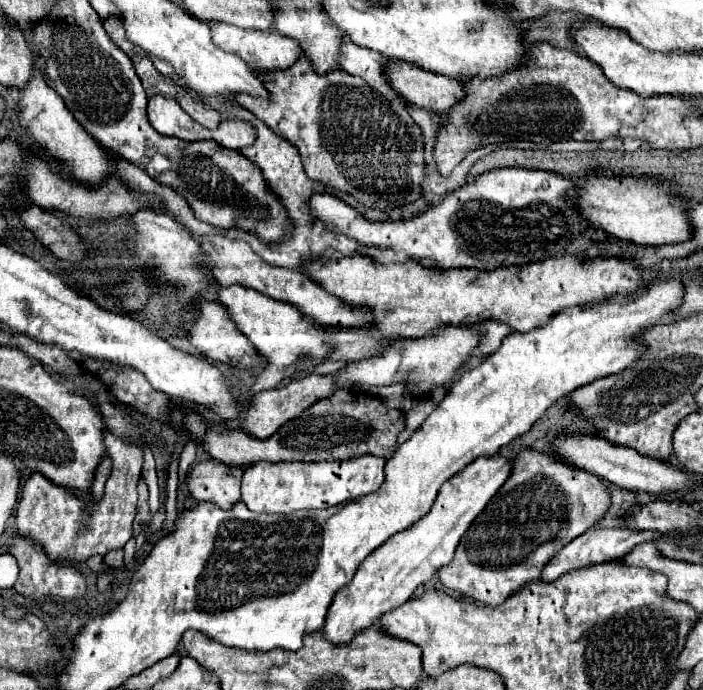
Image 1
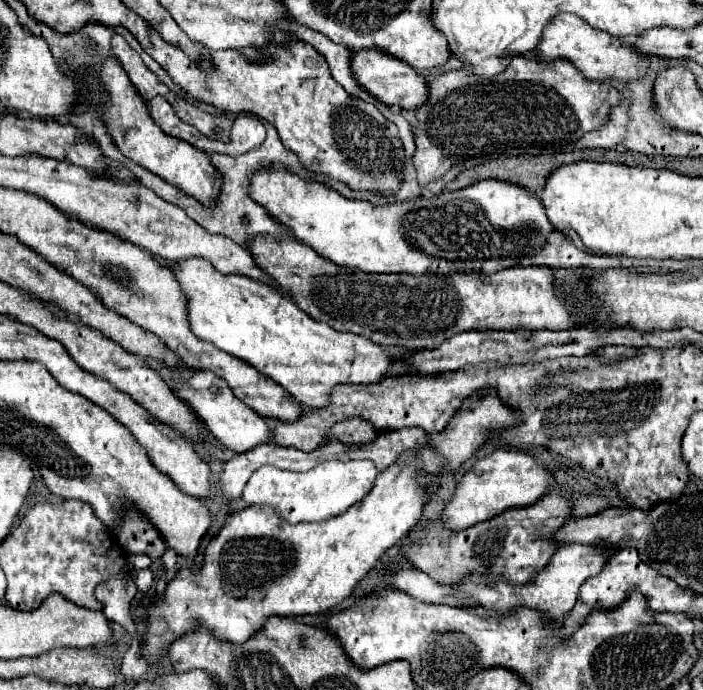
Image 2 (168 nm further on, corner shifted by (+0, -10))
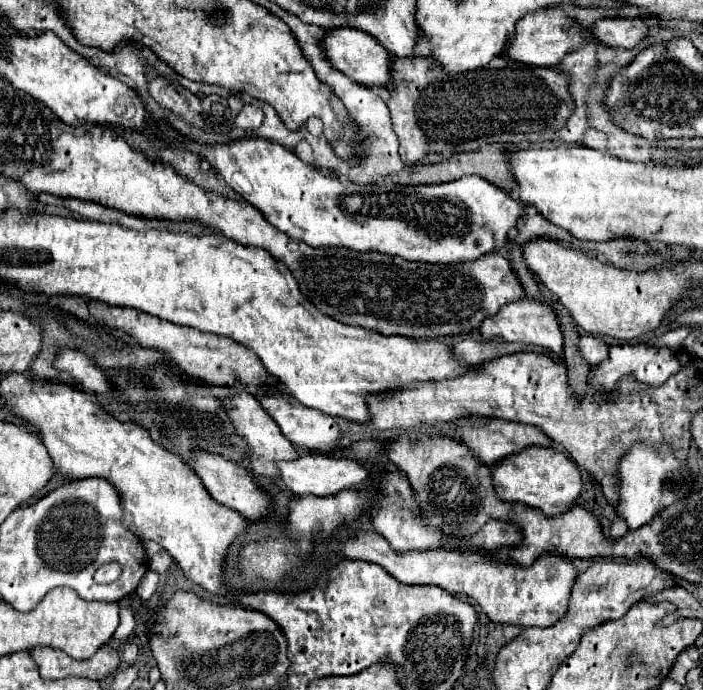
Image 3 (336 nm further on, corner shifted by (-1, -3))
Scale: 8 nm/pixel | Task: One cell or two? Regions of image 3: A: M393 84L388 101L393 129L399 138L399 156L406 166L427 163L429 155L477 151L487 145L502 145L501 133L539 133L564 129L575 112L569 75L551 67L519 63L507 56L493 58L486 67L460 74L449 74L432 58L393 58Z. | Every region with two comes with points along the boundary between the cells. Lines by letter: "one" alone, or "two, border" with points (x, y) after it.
A: one

